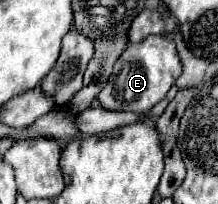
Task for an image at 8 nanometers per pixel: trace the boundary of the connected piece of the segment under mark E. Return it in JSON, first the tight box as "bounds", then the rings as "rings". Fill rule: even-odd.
{"bounds":[97,34,181,114],"rings":[[[161,34],[147,36],[137,44],[129,44],[123,50],[123,54],[115,60],[109,84],[103,86],[97,100],[107,110],[125,110],[125,112],[143,114],[165,98],[165,94],[175,84],[179,74],[181,74],[181,60],[177,56],[173,40]]]}

